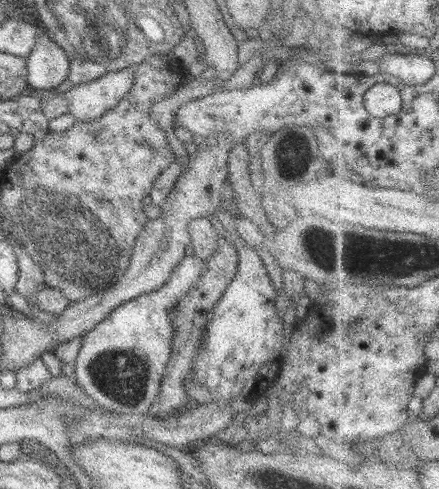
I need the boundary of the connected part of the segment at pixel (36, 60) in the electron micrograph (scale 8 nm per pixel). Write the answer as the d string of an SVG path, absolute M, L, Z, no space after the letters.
M45 34L36 40L25 63L28 88L40 90L50 90L61 85L67 78L70 66L64 52Z

